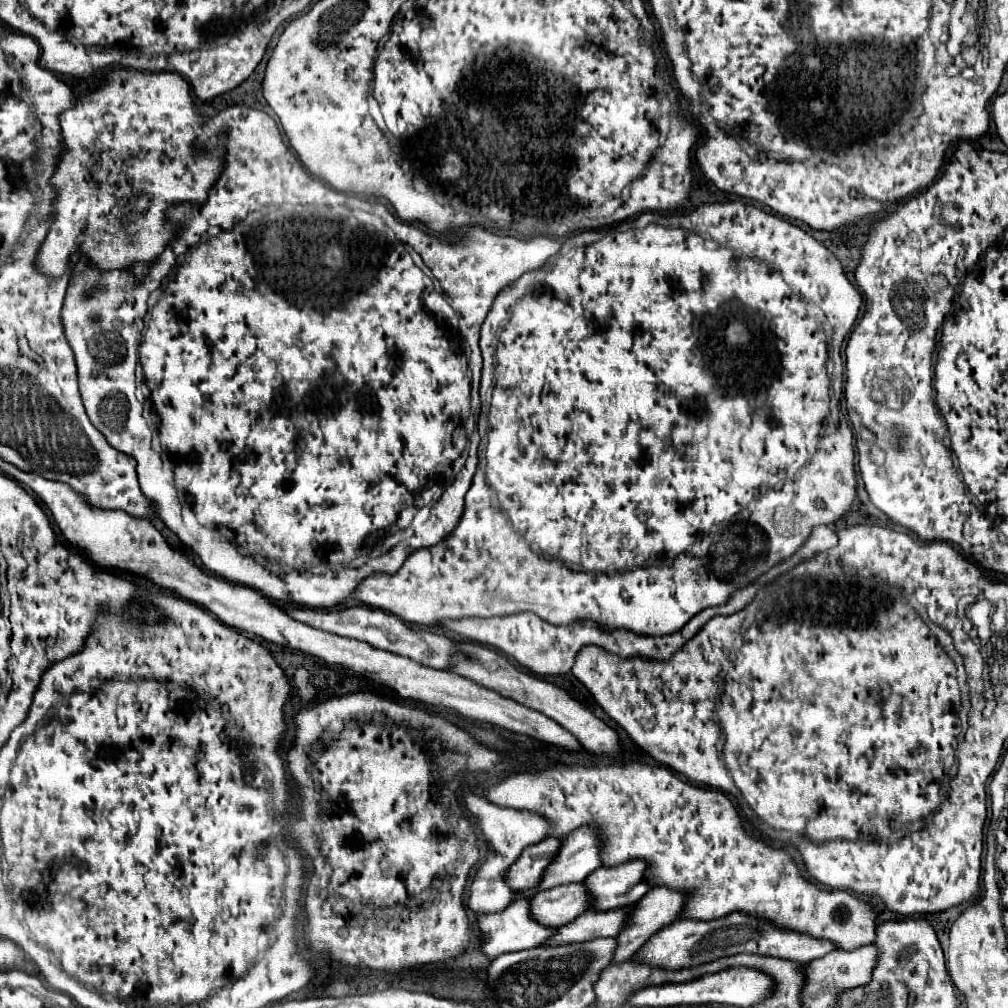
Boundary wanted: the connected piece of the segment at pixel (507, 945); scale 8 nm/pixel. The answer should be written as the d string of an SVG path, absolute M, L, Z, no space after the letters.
M519 897L515 903L511 903L511 907L507 907L507 911L503 911L499 915L479 917L479 927L481 927L483 939L485 939L483 953L487 953L493 959L503 953L509 953L509 951L541 947L545 941L549 941L557 933L557 927L547 927L543 923L537 923L537 919L531 915L531 899L527 899L527 897Z

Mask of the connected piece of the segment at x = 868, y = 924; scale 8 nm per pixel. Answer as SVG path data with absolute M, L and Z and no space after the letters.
M615 763L607 765L607 775L603 775L603 767L597 765L551 767L533 775L509 775L491 787L485 797L501 807L527 809L547 817L553 823L553 833L561 839L579 825L597 823L603 831L603 865L619 865L629 859L647 859L647 877L655 885L683 889L689 893L689 903L683 917L717 919L731 911L745 911L757 917L767 917L773 923L779 921L783 927L833 941L839 949L869 945L877 937L879 911L871 903L847 891L825 891L809 883L801 875L797 863L785 855L783 849L775 849L743 829L737 809L721 791L685 783L669 769L641 763Z

